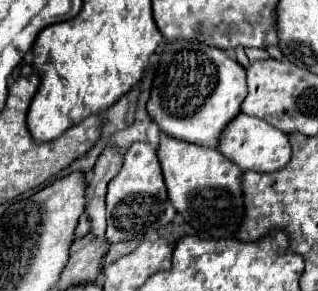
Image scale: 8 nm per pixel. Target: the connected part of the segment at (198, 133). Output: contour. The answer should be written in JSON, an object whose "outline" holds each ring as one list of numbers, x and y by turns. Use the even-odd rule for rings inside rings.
{"outline":[[187,40,167,44,159,56,159,66,147,102,149,116,169,136,215,148,219,134,239,114,241,102,247,96,245,68,237,60,229,58,221,48,199,44,197,48,187,50]]}

